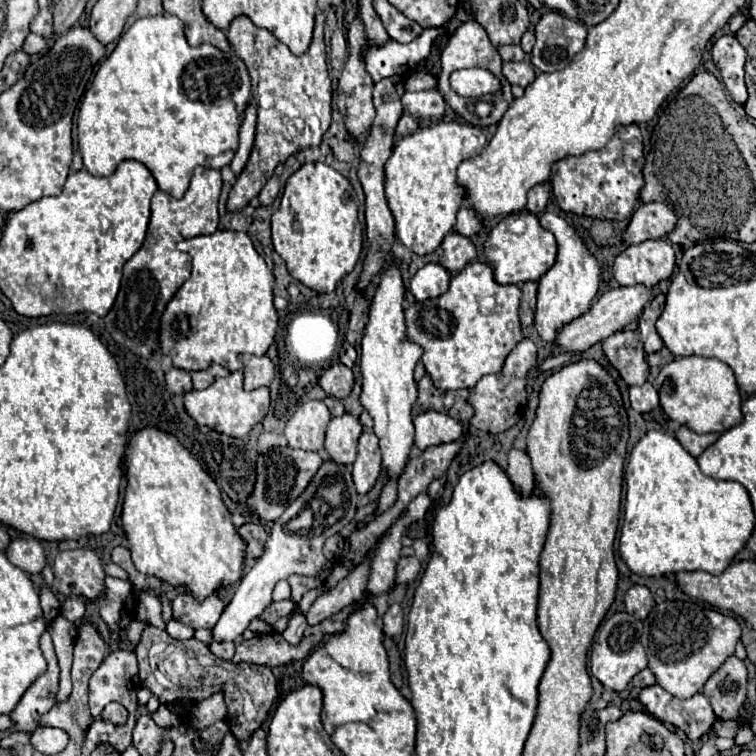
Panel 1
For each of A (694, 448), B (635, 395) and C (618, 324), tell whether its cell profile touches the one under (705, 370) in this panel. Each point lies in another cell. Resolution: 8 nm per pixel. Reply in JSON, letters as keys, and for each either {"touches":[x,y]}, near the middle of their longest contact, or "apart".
{"A":{"touches":[696,431]},"B":{"touches":[657,393]},"C":"apart"}

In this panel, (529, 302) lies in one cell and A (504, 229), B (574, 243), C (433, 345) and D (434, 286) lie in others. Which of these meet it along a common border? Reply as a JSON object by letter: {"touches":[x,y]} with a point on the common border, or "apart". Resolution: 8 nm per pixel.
{"A":{"touches":[528,281]},"B":{"touches":[536,304]},"C":{"touches":[519,308]},"D":"apart"}

